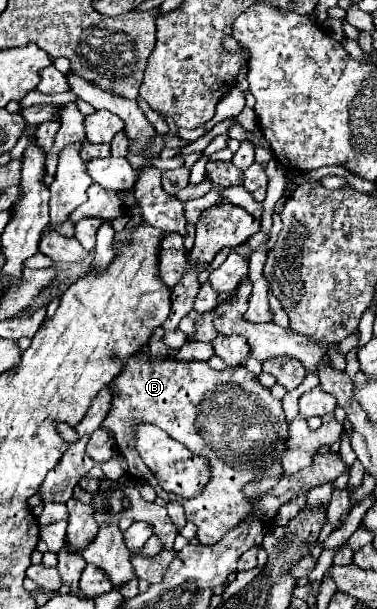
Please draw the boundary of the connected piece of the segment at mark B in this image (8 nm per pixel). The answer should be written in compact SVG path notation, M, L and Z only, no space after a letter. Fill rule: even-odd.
M147 347L137 351L123 363L123 371L113 379L111 389L111 407L107 417L103 419L103 429L111 431L119 453L125 457L129 465L129 475L147 481L155 493L167 501L177 501L177 495L171 495L159 487L151 471L145 467L141 457L135 453L133 439L129 427L135 421L147 421L167 431L173 439L181 441L195 455L203 455L211 463L211 481L195 499L181 499L181 507L185 509L187 521L197 525L195 539L201 545L217 543L229 529L233 529L245 515L257 513L265 525L271 525L277 509L297 497L299 493L323 485L327 481L335 481L345 465L339 455L315 455L313 463L303 471L281 477L279 485L263 495L261 503L253 507L245 495L241 493L243 485L251 479L263 475L279 475L279 459L287 439L287 423L281 409L281 401L269 395L269 389L261 387L255 381L255 375L245 367L229 367L223 371L215 371L207 361L177 361L171 355L151 357Z

